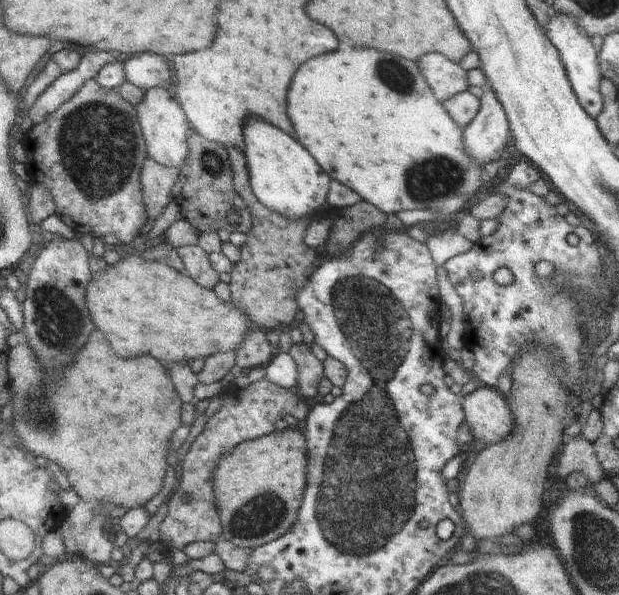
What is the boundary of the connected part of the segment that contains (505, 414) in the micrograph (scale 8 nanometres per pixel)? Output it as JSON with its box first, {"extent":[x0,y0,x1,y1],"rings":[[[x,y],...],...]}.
{"extent":[461,387,513,448],"rings":[[[479,387],[461,401],[464,420],[475,437],[477,448],[501,441],[512,432],[513,414],[497,388]]]}

